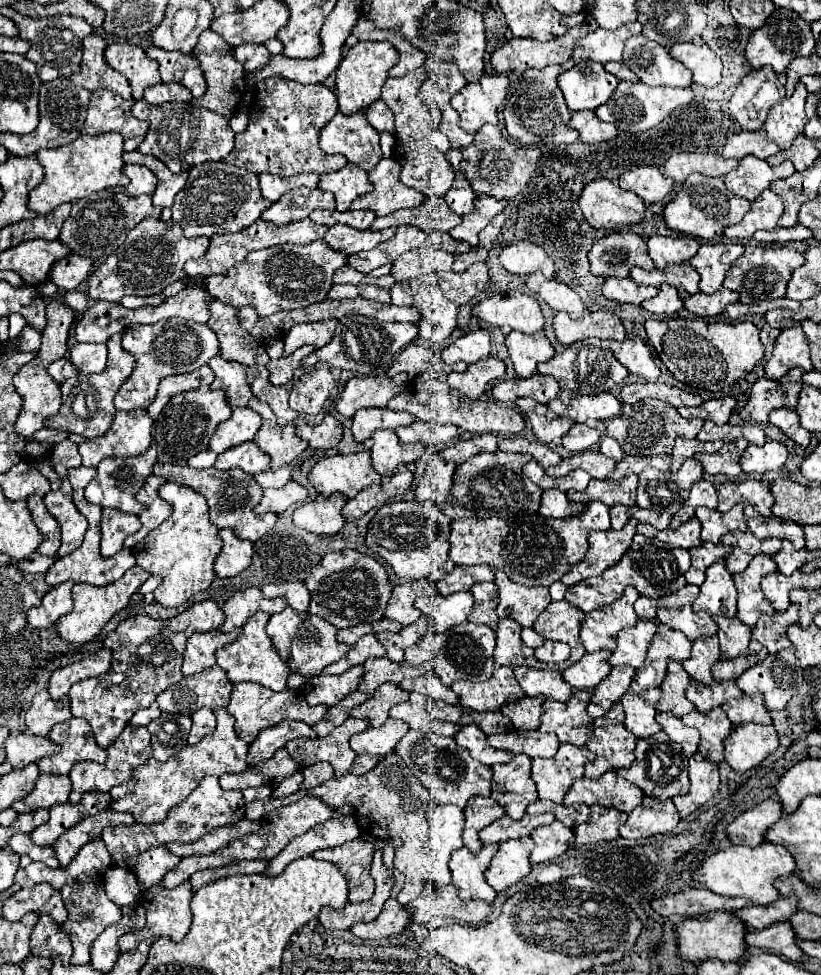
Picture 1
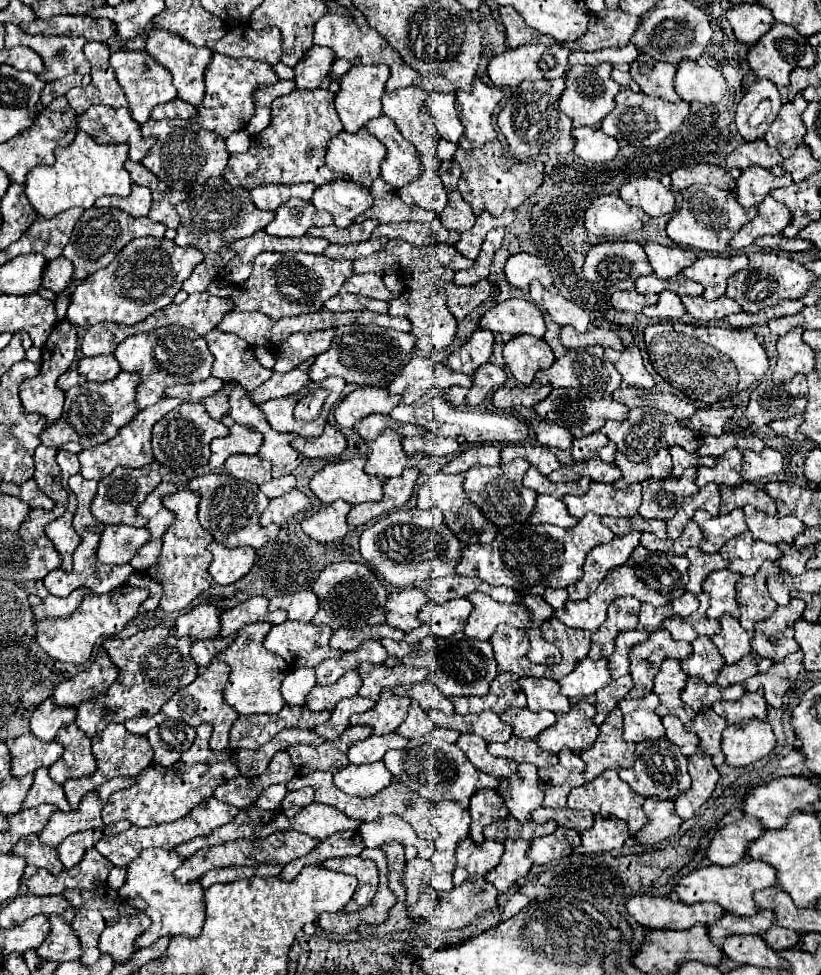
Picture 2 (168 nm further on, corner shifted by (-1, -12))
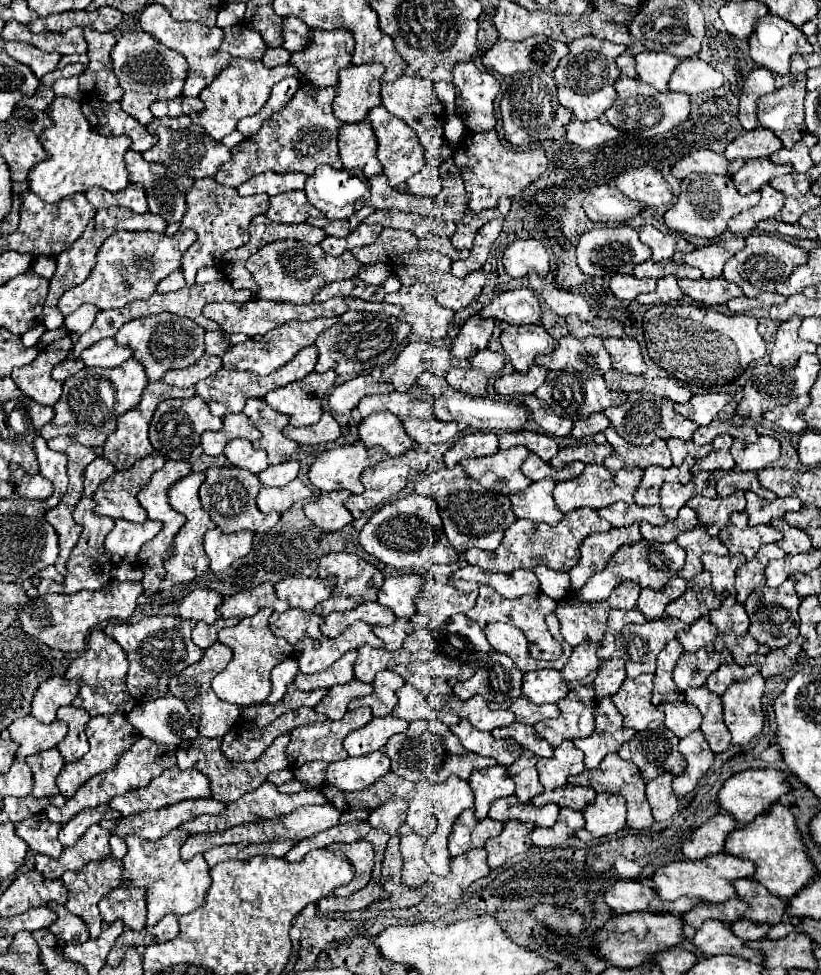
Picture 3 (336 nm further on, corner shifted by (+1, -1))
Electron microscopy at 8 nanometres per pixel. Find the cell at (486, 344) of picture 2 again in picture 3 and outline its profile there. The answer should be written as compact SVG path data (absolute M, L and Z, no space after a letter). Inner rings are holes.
M473 315L459 331L459 335L451 343L451 353L457 359L469 359L479 351L487 349L489 337L493 333L493 319L483 319L481 315Z

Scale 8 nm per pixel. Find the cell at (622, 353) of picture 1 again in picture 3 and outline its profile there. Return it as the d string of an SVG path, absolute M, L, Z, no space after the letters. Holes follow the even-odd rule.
M621 337L621 339L603 339L607 353L611 355L613 367L623 373L633 373L633 375L643 375L647 371L647 365L641 357L639 343L631 337Z

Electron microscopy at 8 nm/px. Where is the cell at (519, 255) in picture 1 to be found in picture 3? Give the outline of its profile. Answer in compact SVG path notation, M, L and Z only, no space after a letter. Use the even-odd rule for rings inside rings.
M519 239L505 249L503 267L515 279L525 277L529 271L535 271L539 277L543 277L549 273L549 255L541 241Z

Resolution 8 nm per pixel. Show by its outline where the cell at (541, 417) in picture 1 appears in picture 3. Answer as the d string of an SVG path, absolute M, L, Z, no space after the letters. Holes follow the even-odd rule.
M525 395L523 403L531 403L531 411L533 411L533 419L535 423L547 433L547 435L557 435L557 437L565 437L569 435L573 423L571 419L565 417L557 417L553 411L549 411L549 407L545 407L545 403L541 403L537 397L533 395Z

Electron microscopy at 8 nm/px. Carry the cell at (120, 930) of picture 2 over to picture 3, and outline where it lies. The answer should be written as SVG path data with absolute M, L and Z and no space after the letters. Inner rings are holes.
M117 887L99 903L99 911L103 917L103 925L111 925L115 921L123 921L131 931L141 931L147 919L145 907L145 891L131 887Z

